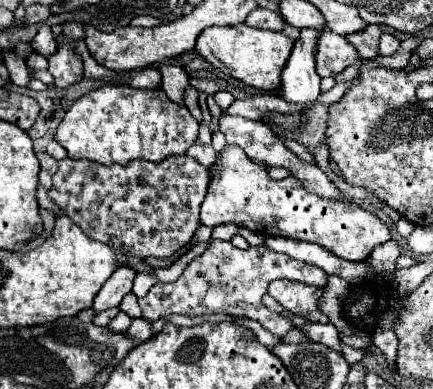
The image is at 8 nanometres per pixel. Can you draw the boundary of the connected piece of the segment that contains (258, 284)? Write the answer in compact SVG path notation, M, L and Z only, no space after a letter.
M212 241L210 247L204 251L204 255L196 257L176 279L174 283L162 283L154 285L146 297L142 297L138 303L142 307L142 317L146 321L156 321L160 317L180 313L188 317L200 317L210 313L222 313L232 317L248 317L258 321L266 331L284 337L294 325L284 319L278 313L272 313L264 303L262 297L266 295L268 283L274 279L290 277L292 281L300 281L314 287L324 287L328 275L318 269L316 265L296 261L284 253L276 253L268 249L266 245L250 247L246 251L236 249L230 241Z

